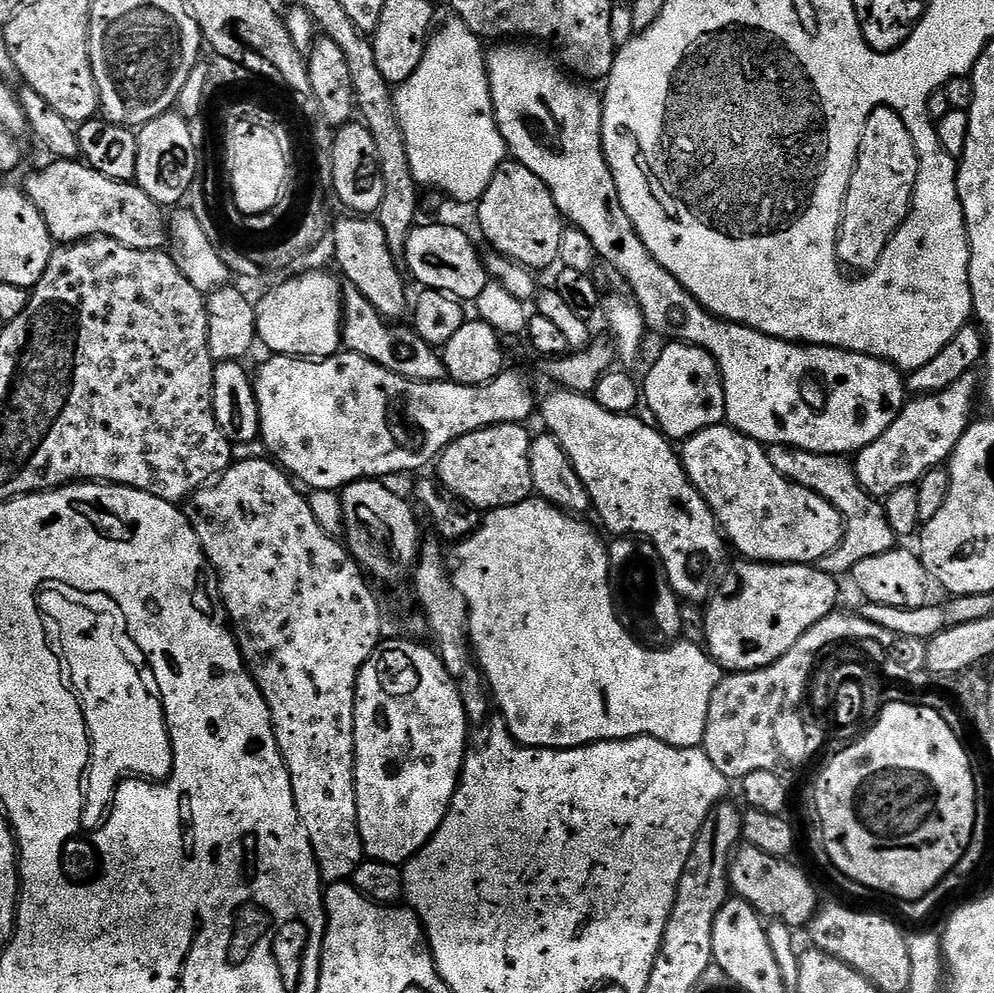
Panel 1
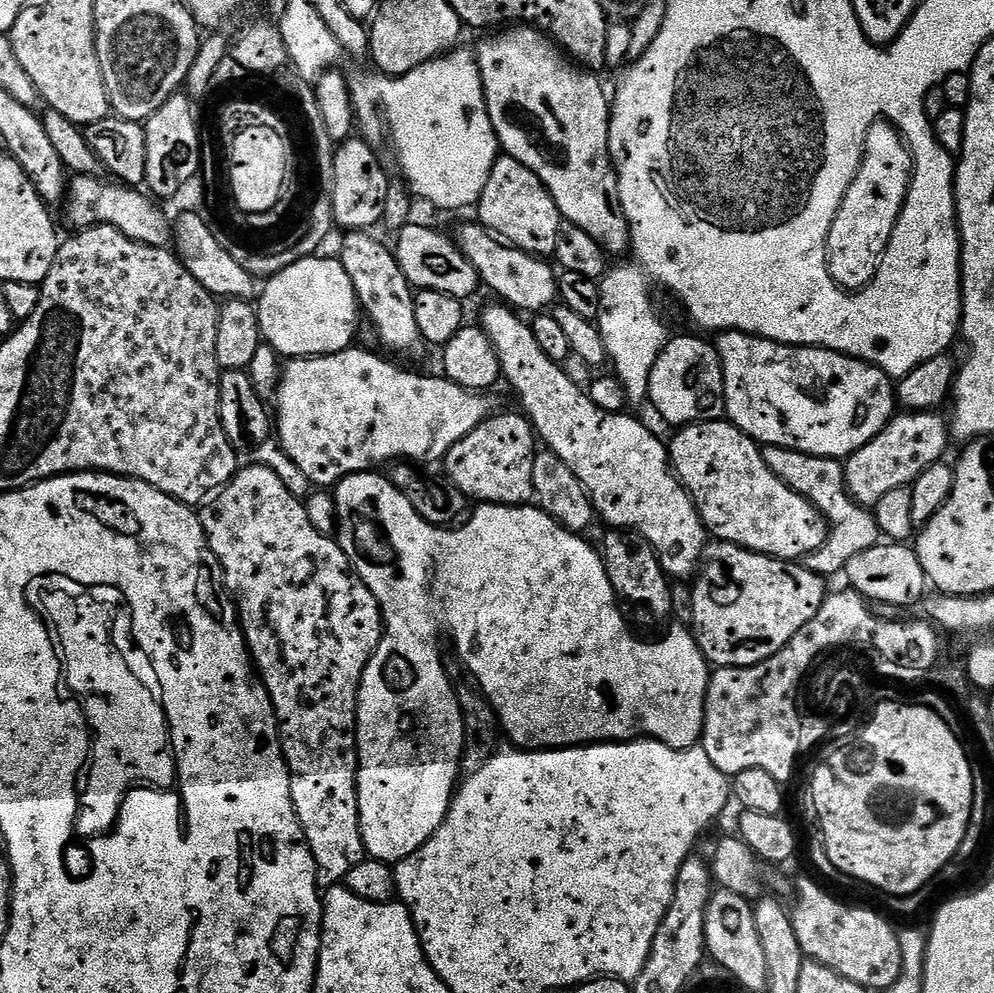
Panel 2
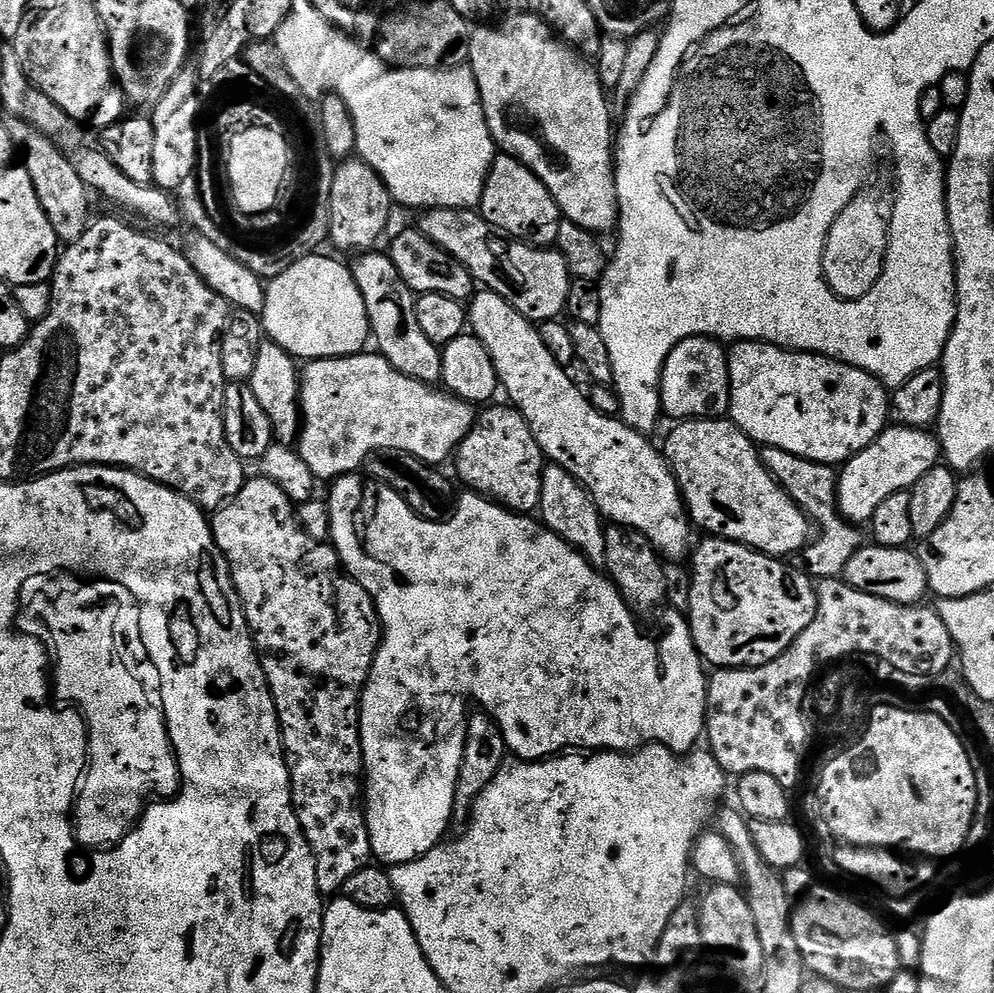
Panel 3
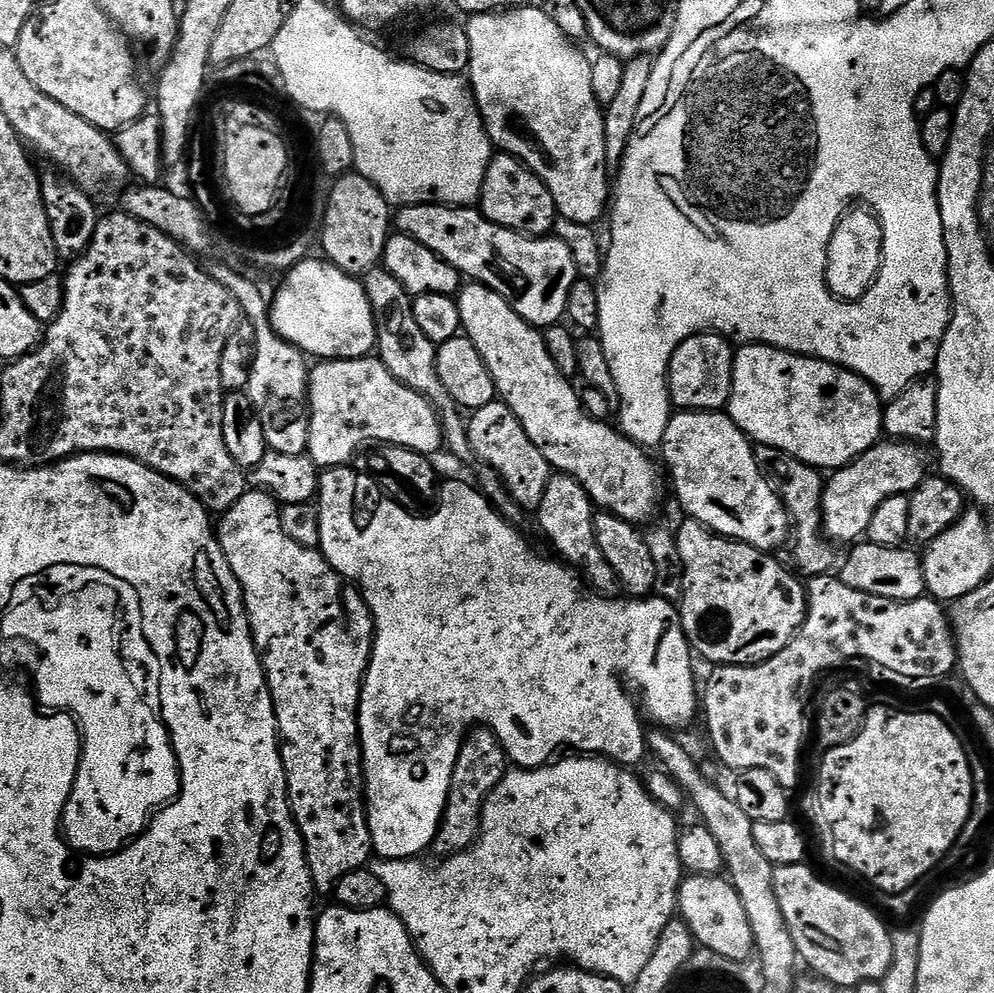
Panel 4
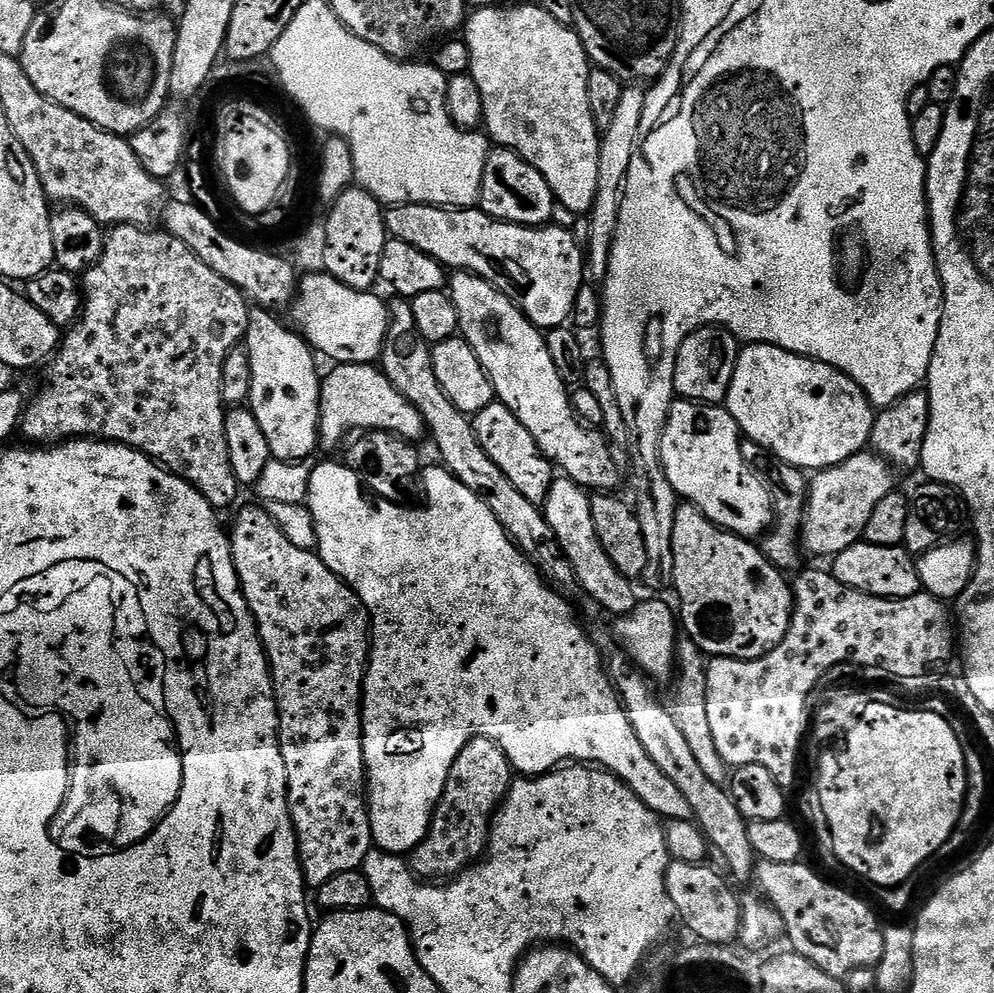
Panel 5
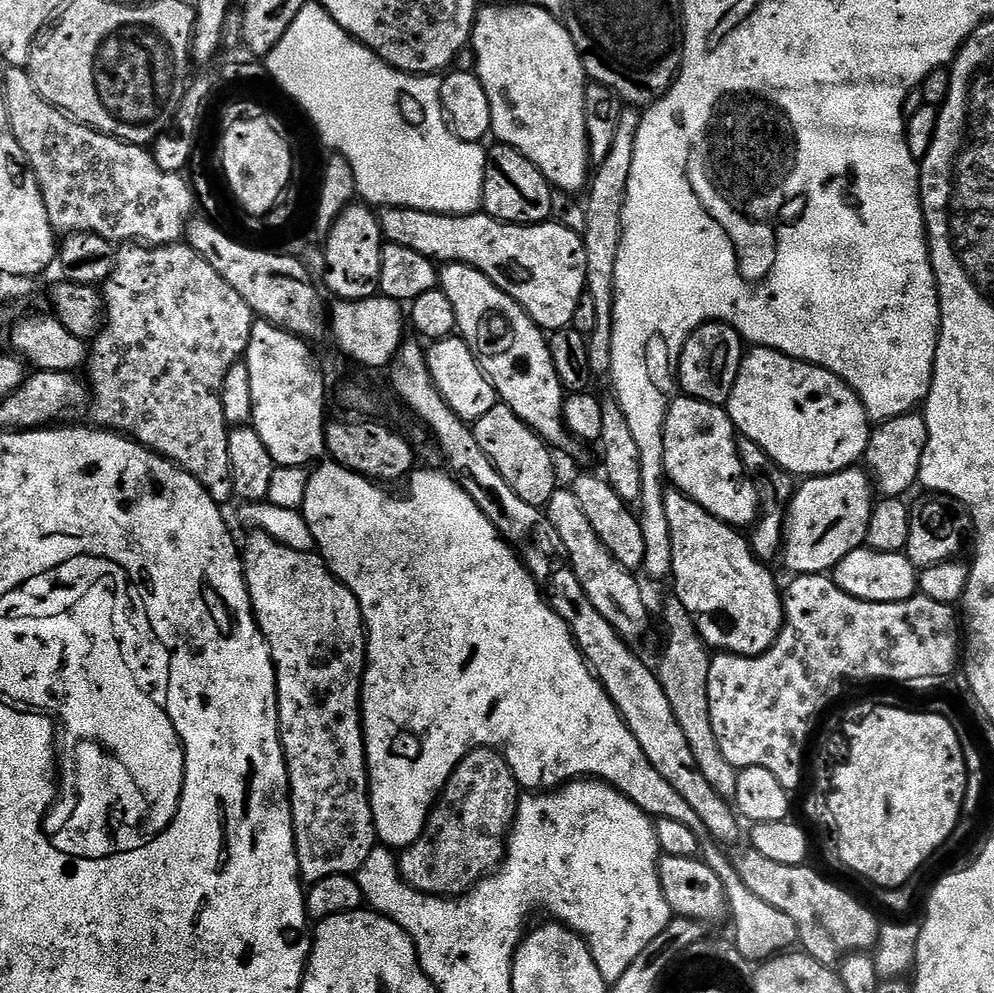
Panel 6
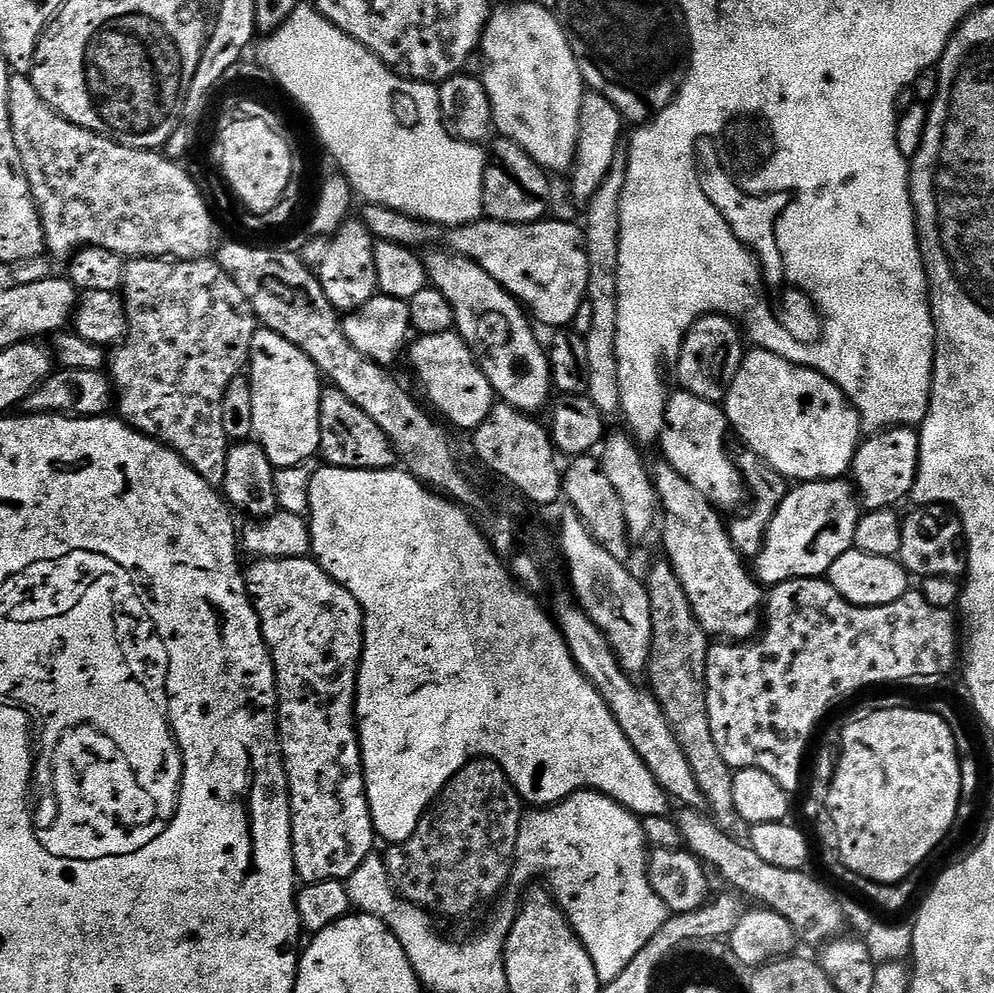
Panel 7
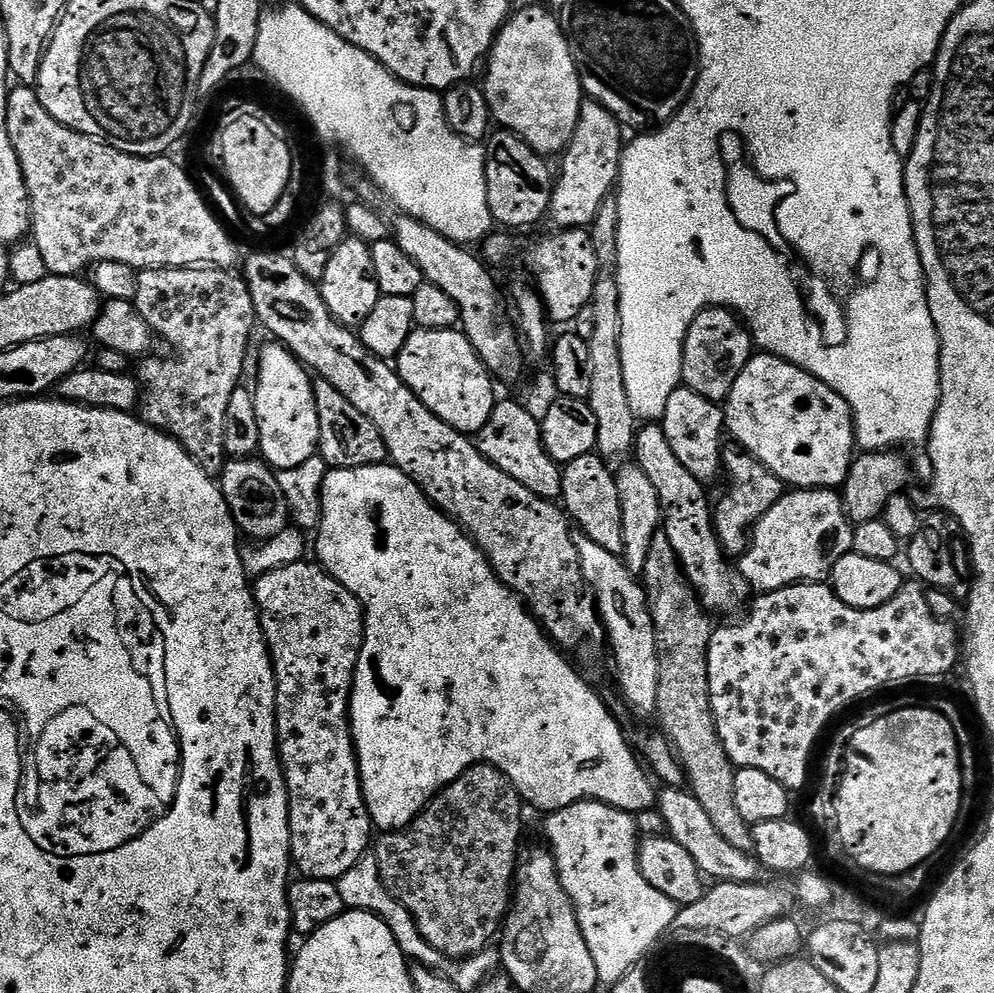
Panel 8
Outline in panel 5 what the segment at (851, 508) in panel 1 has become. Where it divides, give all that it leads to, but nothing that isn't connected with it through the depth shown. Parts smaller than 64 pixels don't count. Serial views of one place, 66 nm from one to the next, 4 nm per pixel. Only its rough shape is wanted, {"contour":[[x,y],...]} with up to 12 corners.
{"contour":[[741,439],[767,484],[774,519],[760,553],[781,572],[805,567],[809,477]]}

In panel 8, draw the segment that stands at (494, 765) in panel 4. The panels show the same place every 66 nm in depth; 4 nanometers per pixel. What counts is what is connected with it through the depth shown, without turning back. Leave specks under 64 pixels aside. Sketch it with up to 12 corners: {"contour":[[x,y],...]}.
{"contour":[[467,768],[374,855],[449,961],[510,911],[520,792]]}

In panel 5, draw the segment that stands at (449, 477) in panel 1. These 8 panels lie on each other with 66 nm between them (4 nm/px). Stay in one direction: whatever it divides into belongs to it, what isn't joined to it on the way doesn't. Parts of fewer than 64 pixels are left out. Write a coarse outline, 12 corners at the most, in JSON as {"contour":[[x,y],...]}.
{"contour":[[499,402],[475,413],[482,450],[543,506],[554,465]]}

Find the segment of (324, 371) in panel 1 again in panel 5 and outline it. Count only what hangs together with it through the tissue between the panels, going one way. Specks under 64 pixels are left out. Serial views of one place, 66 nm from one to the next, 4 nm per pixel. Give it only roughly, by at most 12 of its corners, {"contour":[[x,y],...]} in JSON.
{"contour":[[336,364],[320,385],[318,444],[425,435],[420,411],[379,367]]}

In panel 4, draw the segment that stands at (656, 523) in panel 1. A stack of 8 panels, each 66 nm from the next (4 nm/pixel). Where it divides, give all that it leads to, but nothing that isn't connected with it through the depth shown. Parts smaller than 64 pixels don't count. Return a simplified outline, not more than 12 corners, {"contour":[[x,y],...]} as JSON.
{"contour":[[494,290],[455,297],[499,399],[597,509],[648,520],[647,451],[584,409]]}

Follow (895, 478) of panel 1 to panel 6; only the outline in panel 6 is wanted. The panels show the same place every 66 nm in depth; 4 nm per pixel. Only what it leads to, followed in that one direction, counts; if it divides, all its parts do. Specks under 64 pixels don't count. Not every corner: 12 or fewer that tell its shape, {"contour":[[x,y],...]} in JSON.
{"contour":[[853,466],[801,484],[782,561],[828,574],[864,544],[874,481]]}

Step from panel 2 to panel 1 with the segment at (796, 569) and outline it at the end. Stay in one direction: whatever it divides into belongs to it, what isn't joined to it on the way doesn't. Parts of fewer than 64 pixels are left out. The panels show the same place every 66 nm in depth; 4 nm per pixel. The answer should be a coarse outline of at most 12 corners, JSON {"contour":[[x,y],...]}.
{"contour":[[739,562],[704,613],[729,673],[780,660],[837,611],[811,564]]}

